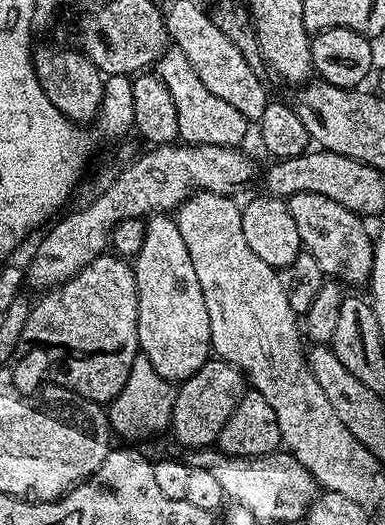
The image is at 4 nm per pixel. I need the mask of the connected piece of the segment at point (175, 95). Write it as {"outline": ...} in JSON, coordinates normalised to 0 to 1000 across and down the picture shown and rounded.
{"outline":[[[444,88],[416,107],[403,124],[403,141],[444,171],[444,189],[455,192],[455,217],[465,217],[465,261],[483,274],[535,274],[538,278],[590,278],[613,282],[634,276],[636,257],[652,244],[649,230],[610,210],[610,202],[590,202],[579,187],[548,179],[538,164],[506,141],[496,118],[457,88]]]}

